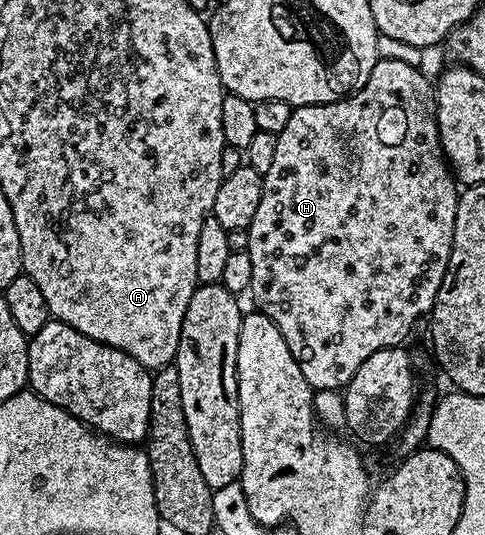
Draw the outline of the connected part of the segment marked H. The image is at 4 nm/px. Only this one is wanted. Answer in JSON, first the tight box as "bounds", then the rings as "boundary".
{"bounds":[246,58,460,390],"boundary":[[[380,58],[373,66],[373,74],[369,74],[369,82],[365,82],[363,88],[358,88],[350,96],[344,96],[343,99],[334,100],[328,104],[304,104],[296,107],[291,113],[289,123],[285,125],[285,130],[281,130],[277,136],[277,150],[273,154],[273,163],[269,166],[269,170],[263,173],[261,206],[257,206],[257,214],[253,214],[253,222],[246,228],[247,237],[249,238],[249,246],[246,252],[249,254],[249,262],[253,262],[253,278],[251,279],[249,296],[255,299],[254,307],[258,311],[264,312],[269,318],[273,318],[277,330],[281,330],[281,338],[285,338],[285,346],[289,346],[289,354],[293,354],[293,358],[297,358],[297,366],[301,366],[301,374],[305,374],[305,382],[309,382],[312,390],[342,390],[346,388],[347,383],[353,378],[353,374],[357,374],[357,370],[361,366],[361,362],[365,362],[365,358],[369,358],[372,354],[377,354],[377,350],[402,345],[404,343],[403,339],[410,334],[411,327],[422,316],[424,319],[430,313],[437,298],[437,290],[445,278],[445,270],[447,269],[449,254],[453,246],[453,226],[457,218],[457,202],[459,201],[460,189],[455,188],[455,184],[457,185],[456,177],[444,157],[443,145],[439,142],[439,123],[435,117],[435,88],[432,81],[430,84],[421,73],[422,71],[419,68],[409,66],[405,62]]]}

